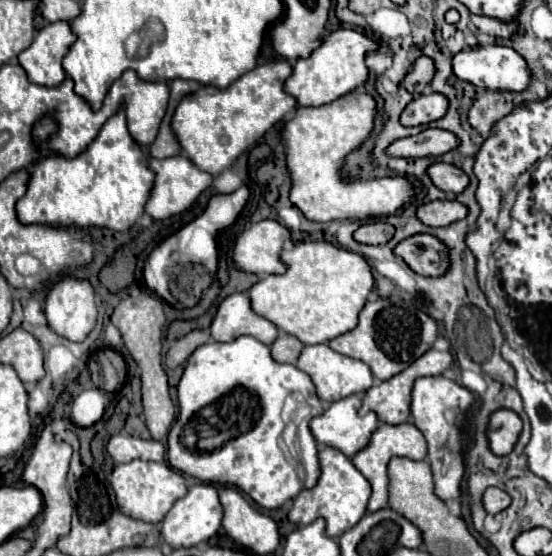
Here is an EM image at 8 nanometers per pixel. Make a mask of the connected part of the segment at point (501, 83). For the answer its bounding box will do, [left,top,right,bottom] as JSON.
[452,45,532,93]

